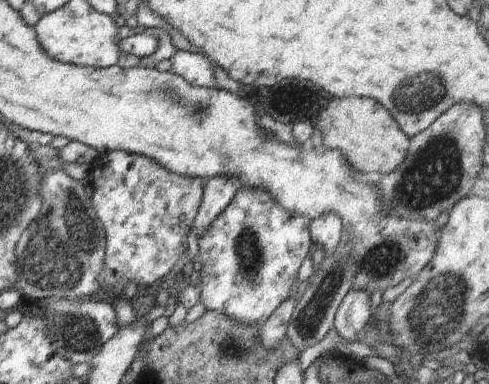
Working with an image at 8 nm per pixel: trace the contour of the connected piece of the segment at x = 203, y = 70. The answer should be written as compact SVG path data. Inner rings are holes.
M177 50L169 59L171 71L182 76L189 84L206 89L217 88L213 75L213 62L201 53Z

